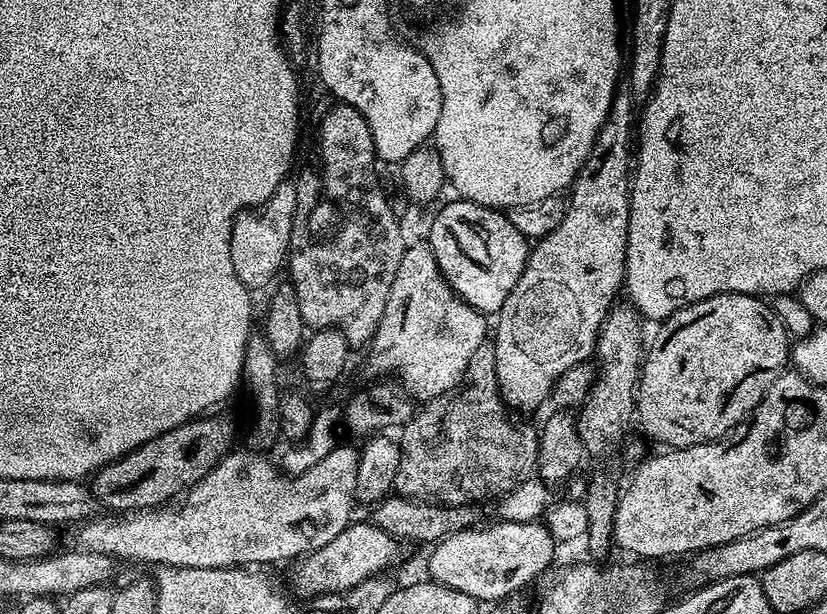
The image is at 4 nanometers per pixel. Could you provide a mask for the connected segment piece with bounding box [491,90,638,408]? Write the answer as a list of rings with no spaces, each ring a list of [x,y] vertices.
[[[617,91],[616,97],[612,99],[610,110],[606,114],[606,122],[600,127],[600,132],[596,135],[594,146],[590,150],[590,154],[584,160],[584,164],[576,173],[576,179],[571,185],[570,199],[568,200],[568,210],[566,218],[562,218],[562,222],[558,222],[558,226],[550,234],[546,234],[541,240],[535,241],[534,247],[528,253],[528,265],[524,268],[524,273],[518,278],[518,282],[514,286],[514,290],[510,290],[510,294],[506,298],[506,302],[500,308],[498,315],[494,320],[494,340],[496,336],[496,345],[491,349],[494,354],[494,362],[496,363],[496,384],[500,388],[500,395],[509,405],[512,404],[516,408],[536,408],[543,400],[547,401],[552,395],[552,388],[556,385],[556,379],[562,374],[566,374],[566,370],[570,370],[570,366],[575,364],[583,364],[593,359],[594,353],[597,351],[597,340],[600,330],[608,317],[609,312],[617,303],[616,295],[621,295],[622,289],[625,287],[624,264],[628,261],[628,219],[630,218],[630,167],[634,162],[634,132],[632,136],[632,123],[638,120],[638,104],[633,100],[631,91]]]

